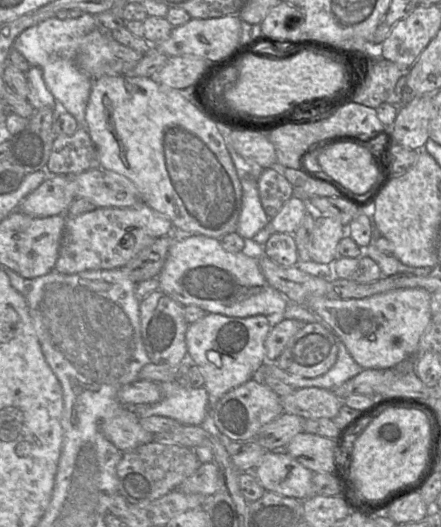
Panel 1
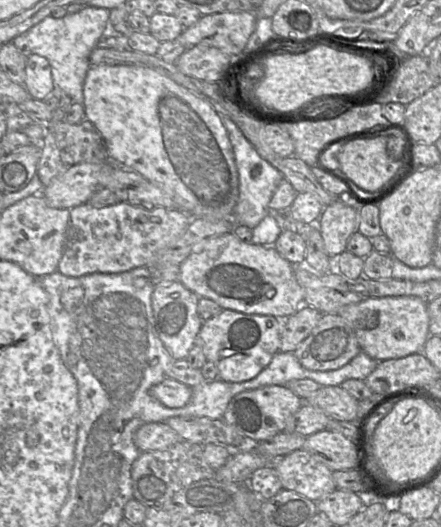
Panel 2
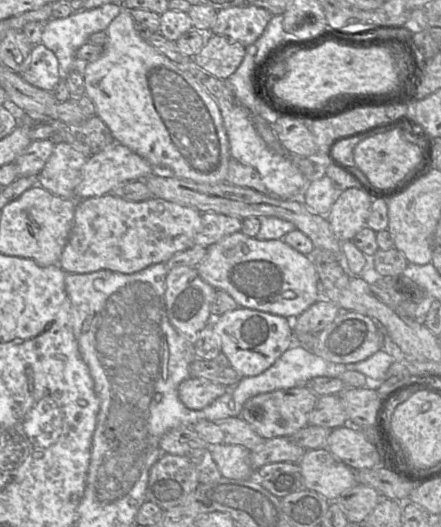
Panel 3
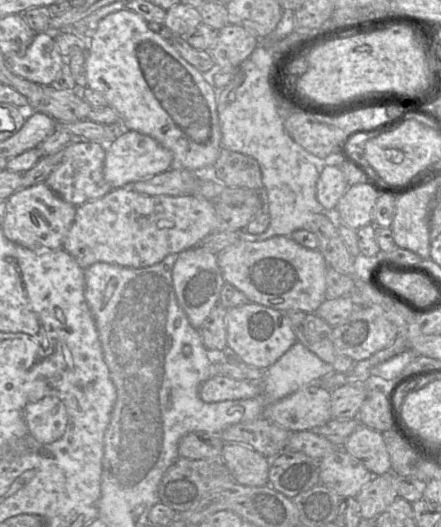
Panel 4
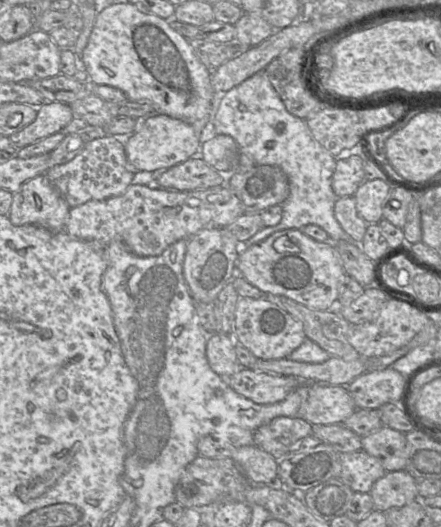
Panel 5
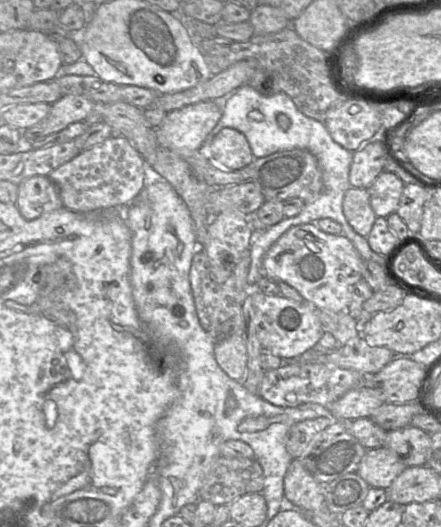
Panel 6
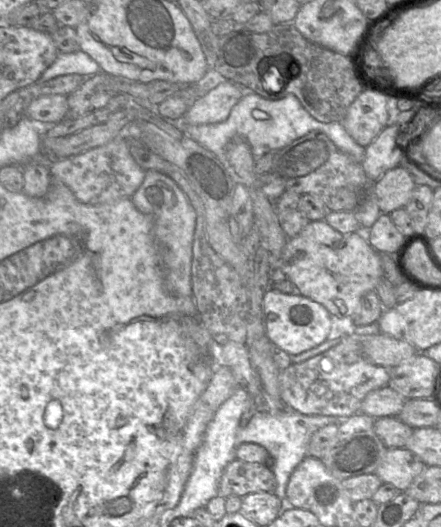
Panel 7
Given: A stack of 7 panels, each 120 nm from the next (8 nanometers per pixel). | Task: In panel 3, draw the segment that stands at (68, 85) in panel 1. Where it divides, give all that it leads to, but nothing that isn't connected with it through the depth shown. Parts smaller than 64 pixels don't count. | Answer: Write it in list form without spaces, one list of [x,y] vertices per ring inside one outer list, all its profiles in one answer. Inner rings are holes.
[[[105,4],[93,9],[78,10],[63,19],[52,18],[44,24],[41,43],[56,55],[59,62],[61,79],[65,79],[67,74],[78,66],[76,63],[76,52],[83,44],[89,42],[90,35],[106,31],[109,24],[119,15],[121,10],[121,4]]]

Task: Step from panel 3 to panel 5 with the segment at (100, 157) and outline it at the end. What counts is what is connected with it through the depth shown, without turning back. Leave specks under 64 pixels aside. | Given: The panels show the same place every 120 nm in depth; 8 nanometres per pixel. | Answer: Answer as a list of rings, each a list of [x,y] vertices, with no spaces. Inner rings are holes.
[[[162,114],[143,119],[139,128],[126,137],[124,141],[128,162],[136,172],[161,172],[199,155],[202,144],[202,134],[195,130],[192,125],[184,121]]]

